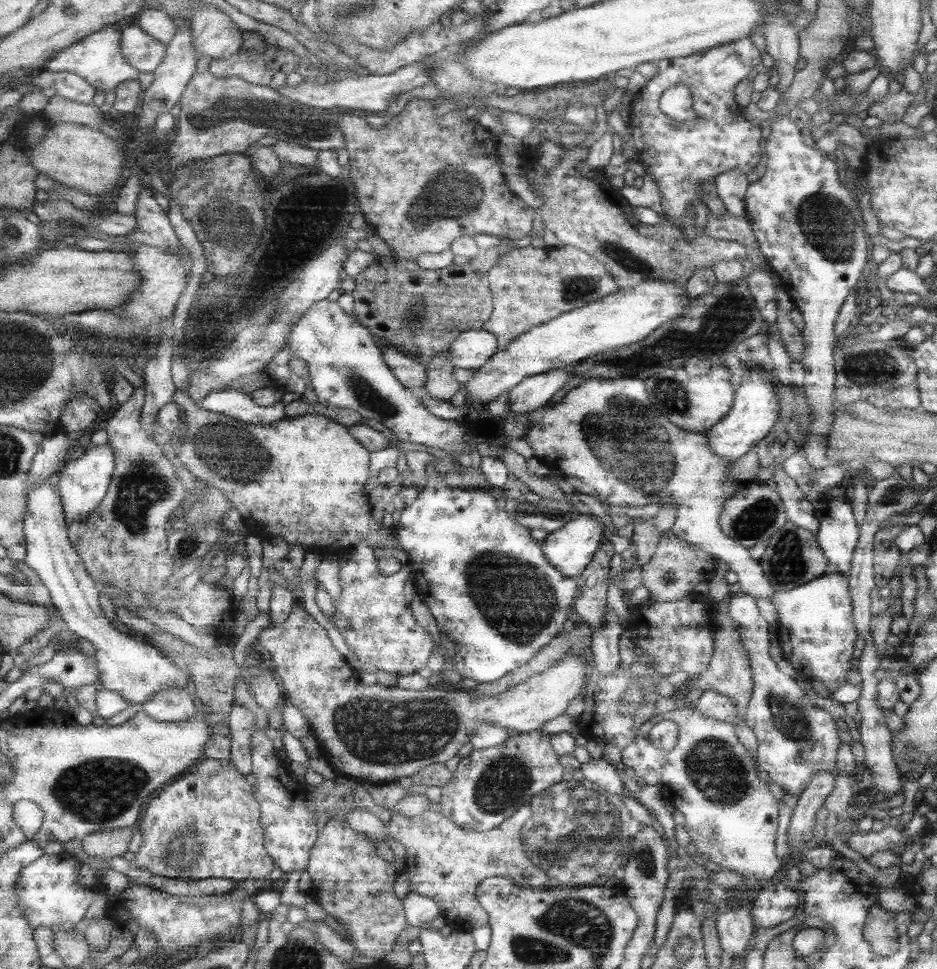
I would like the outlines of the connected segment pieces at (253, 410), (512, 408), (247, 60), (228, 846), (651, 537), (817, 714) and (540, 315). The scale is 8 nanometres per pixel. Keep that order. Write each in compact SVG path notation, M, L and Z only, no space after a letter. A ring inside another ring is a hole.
M238 389L214 391L200 403L200 406L248 424L276 424L274 410L272 414L268 414L266 407L256 402L252 393L240 392ZM262 420L270 420L270 422L262 422Z
M566 367L527 376L509 391L508 414L528 414L545 407L556 392L560 392L568 384L573 376L572 372L572 368Z
M251 50L238 52L228 59L212 61L210 70L216 78L239 76L252 84L264 86L268 86L274 79L274 73L266 66L262 54Z
M206 759L191 774L167 786L149 804L139 830L143 844L131 859L136 867L155 876L194 882L210 878L230 878L236 882L270 876L277 863L267 849L266 828L253 779L242 774L232 761Z
M635 520L634 522L632 545L629 547L628 555L632 561L635 561L636 566L642 567L650 562L663 533L649 520Z
M742 592L733 594L727 600L727 613L737 626L752 671L753 691L743 720L757 738L756 766L788 795L800 797L814 773L837 772L836 753L842 744L839 726L829 712L807 697L800 680L782 673L770 657L769 624L760 615L756 599Z
M573 246L512 248L501 254L488 272L493 312L483 329L496 336L498 348L503 350L533 327L564 312L580 309L590 300L616 294L618 284L606 270L595 257Z

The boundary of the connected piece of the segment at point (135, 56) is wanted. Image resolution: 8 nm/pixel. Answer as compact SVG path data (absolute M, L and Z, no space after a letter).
M140 25L123 28L123 53L140 73L155 73L166 60L168 47Z

